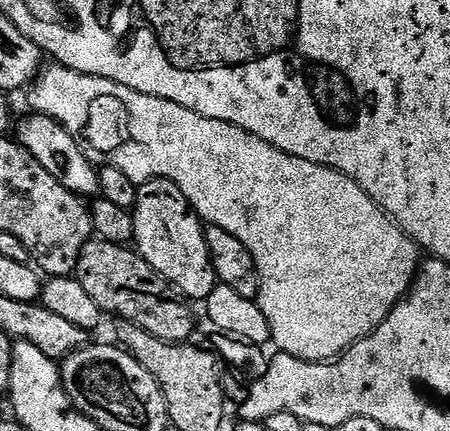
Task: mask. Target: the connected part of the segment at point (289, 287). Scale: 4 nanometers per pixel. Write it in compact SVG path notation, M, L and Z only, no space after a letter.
M59 66L51 67L45 67L42 75L33 80L27 89L28 104L32 107L29 109L33 113L54 118L70 135L83 141L93 153L96 151L98 155L105 156L108 159L105 161L111 167L122 170L122 174L126 174L126 178L130 178L130 182L134 182L137 186L153 178L174 182L182 190L182 194L186 194L190 206L199 214L205 225L222 226L222 230L234 234L234 238L238 238L238 242L242 242L242 246L246 246L246 250L250 250L250 254L254 258L254 266L258 270L260 279L258 303L262 314L266 314L266 322L270 322L271 343L277 344L280 347L277 349L283 355L308 360L311 364L322 364L335 360L347 348L369 336L412 287L412 281L416 279L417 271L422 263L421 249L397 226L395 220L383 208L378 207L374 198L370 198L370 194L366 194L366 190L362 190L362 186L358 186L358 182L354 182L346 174L333 168L318 166L314 162L306 162L306 158L294 158L290 154L270 146L270 142L264 142L262 138L234 126L230 122L202 118L202 114L194 114L194 110L186 110L186 106L178 106L178 102L138 94L118 82L82 74L78 70Z

